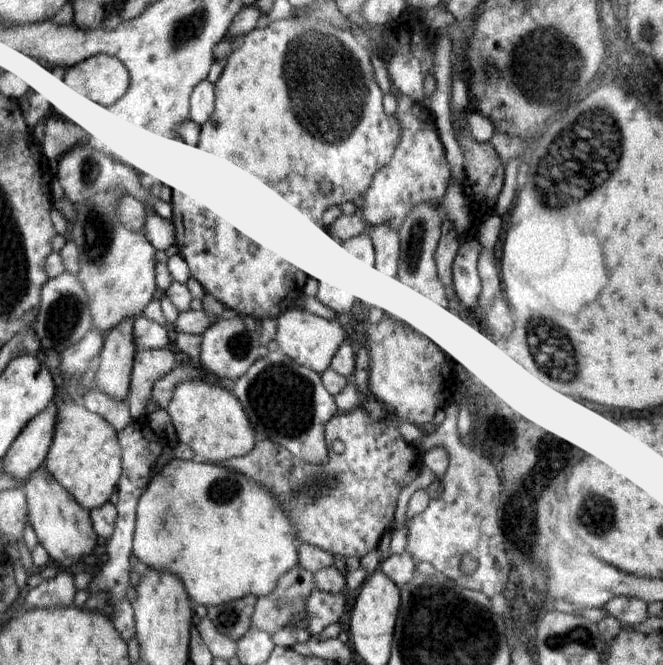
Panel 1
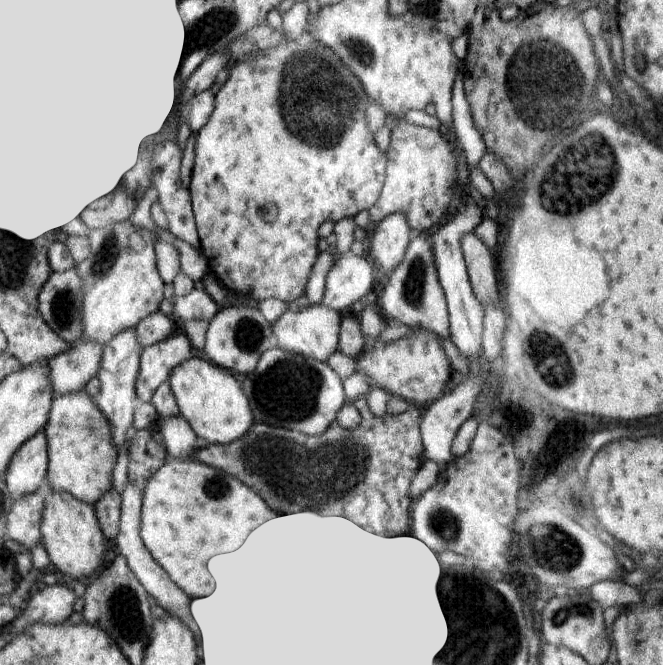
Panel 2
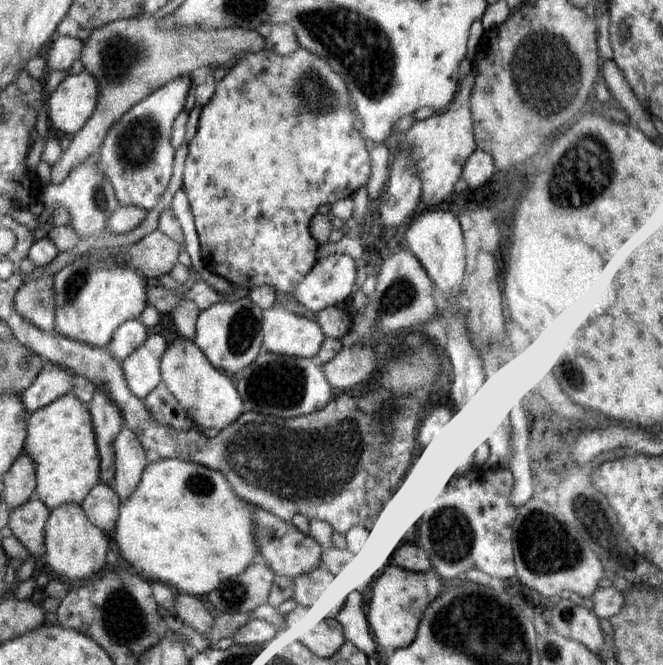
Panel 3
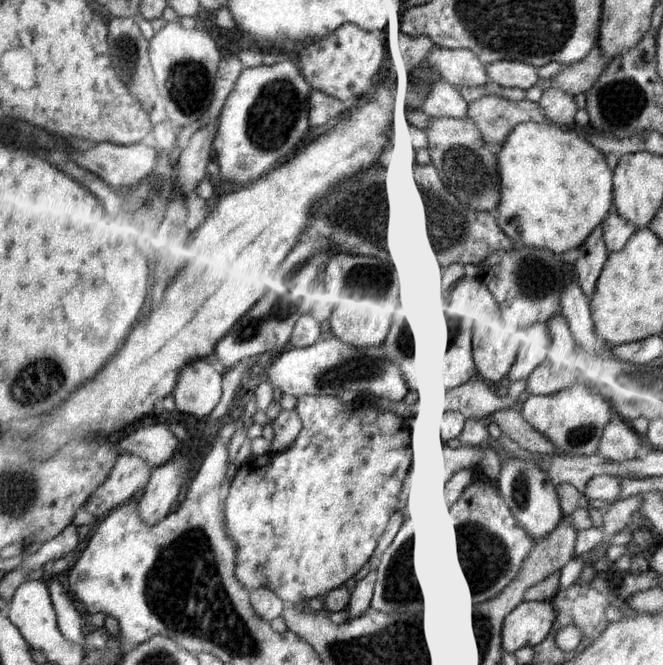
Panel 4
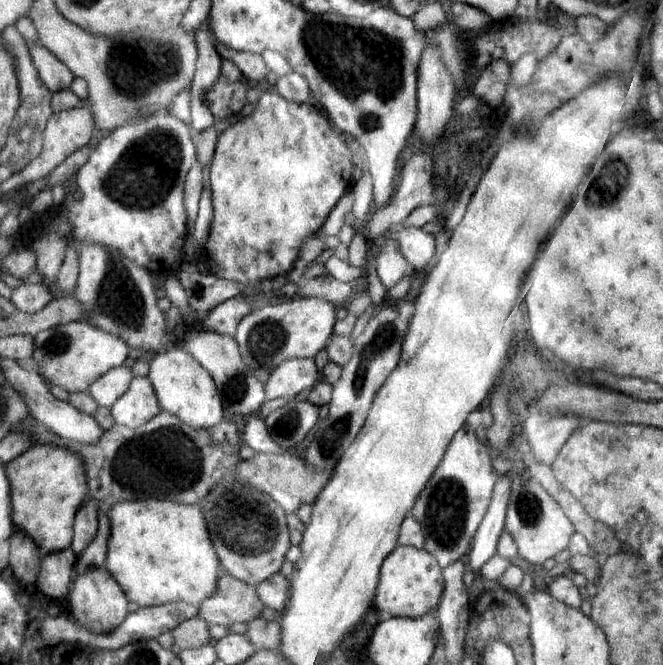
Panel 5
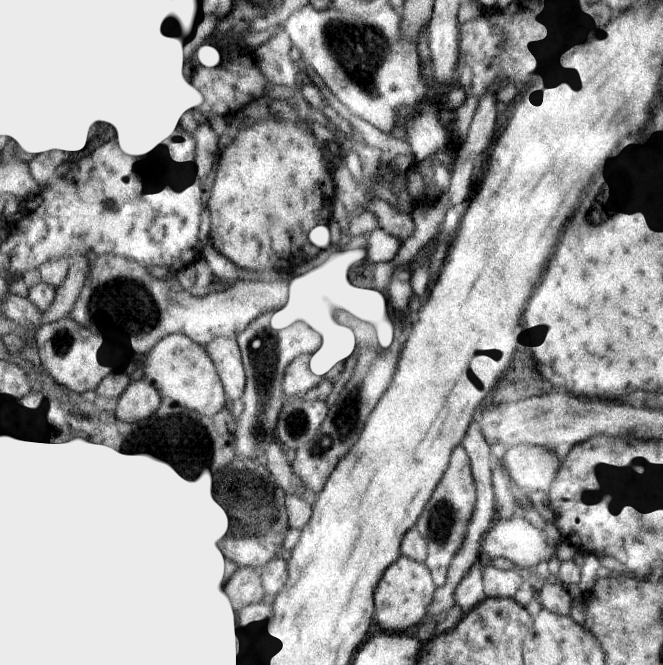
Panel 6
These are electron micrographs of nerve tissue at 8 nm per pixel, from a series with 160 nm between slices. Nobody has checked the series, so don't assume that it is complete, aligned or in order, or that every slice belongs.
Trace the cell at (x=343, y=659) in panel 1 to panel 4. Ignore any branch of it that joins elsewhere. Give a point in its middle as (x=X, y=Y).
(x=460, y=67)

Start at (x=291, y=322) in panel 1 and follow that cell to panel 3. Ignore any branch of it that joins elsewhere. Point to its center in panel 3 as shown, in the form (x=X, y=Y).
(x=286, y=334)

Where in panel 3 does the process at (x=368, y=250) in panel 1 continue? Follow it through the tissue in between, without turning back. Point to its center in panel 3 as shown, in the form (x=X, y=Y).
(x=332, y=281)

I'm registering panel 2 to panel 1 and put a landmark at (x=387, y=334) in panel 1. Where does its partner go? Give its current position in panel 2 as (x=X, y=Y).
(x=396, y=320)

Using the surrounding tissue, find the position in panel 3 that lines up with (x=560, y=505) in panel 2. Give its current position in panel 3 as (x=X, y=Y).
(x=571, y=517)

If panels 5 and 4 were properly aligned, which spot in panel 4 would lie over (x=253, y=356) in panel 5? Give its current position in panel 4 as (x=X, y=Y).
(x=394, y=350)

